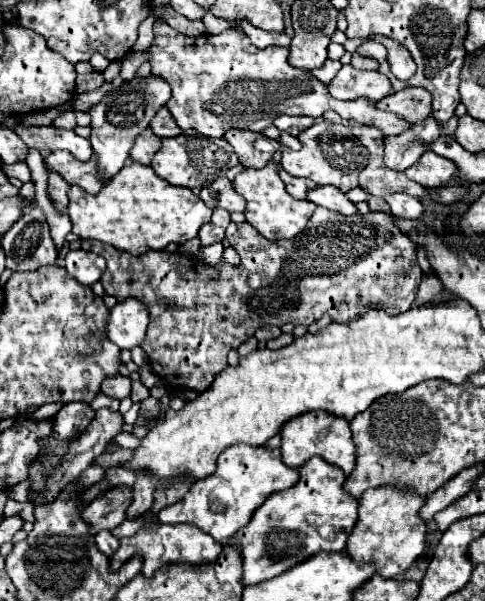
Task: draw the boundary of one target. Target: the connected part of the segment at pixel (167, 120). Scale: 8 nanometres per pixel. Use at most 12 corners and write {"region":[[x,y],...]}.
{"region":[[164,106],[152,118],[150,128],[160,138],[182,134],[174,116]]}

